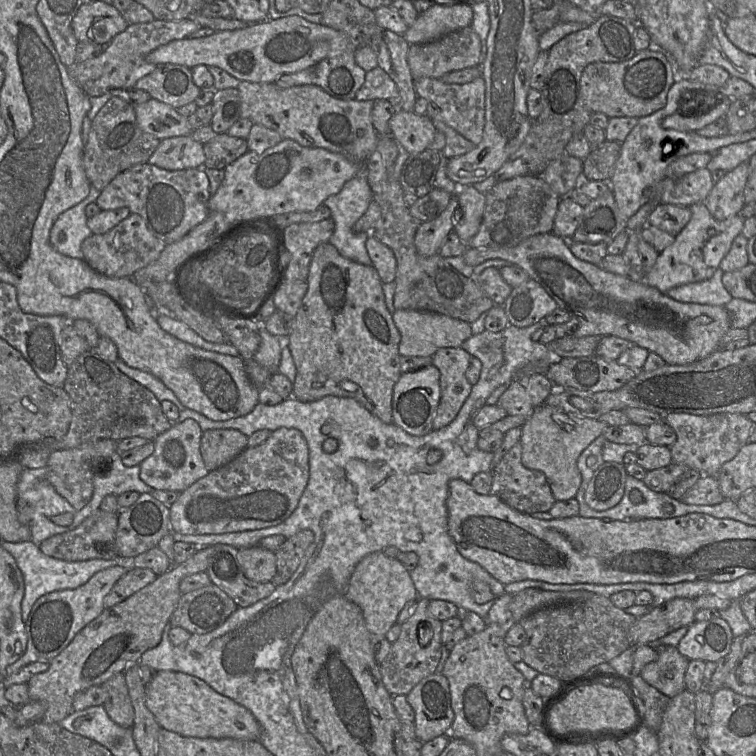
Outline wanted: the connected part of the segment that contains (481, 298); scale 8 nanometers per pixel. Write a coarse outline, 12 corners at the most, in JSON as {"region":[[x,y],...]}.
{"region":[[381,136],[365,174],[381,217],[370,235],[396,259],[394,308],[472,324],[495,304],[440,254],[422,256]]}

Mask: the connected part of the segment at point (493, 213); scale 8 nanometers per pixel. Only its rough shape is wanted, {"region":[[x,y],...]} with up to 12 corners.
{"region":[[540,176],[497,182],[467,247],[552,232],[561,197]]}

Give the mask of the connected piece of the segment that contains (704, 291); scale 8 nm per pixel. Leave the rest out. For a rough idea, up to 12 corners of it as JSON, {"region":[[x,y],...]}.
{"region":[[719,267],[710,279],[673,287],[683,303],[725,306],[733,297]]}

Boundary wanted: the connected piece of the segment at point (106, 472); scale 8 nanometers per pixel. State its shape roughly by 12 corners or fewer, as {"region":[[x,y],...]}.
{"region":[[118,451],[94,475],[88,517],[107,495],[151,493],[140,464],[126,467]]}

